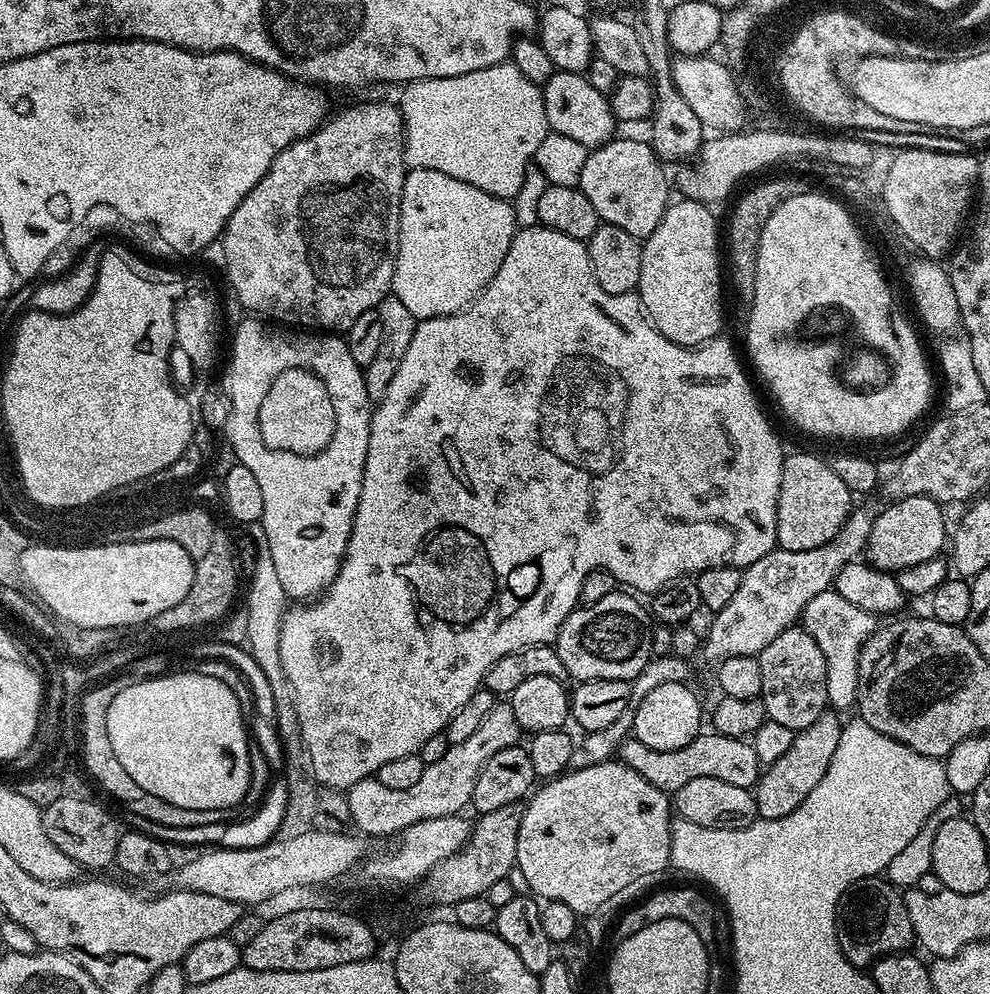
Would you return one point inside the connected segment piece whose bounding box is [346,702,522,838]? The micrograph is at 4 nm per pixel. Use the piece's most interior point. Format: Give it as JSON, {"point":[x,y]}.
{"point":[446,787]}

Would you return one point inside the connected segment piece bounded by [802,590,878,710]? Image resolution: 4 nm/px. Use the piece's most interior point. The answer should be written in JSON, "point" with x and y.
{"point":[840,628]}

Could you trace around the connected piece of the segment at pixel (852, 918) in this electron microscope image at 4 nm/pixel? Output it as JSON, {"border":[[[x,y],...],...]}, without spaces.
{"border":[[[870,876],[851,884],[836,905],[836,937],[842,954],[861,970],[884,956],[907,953],[911,949],[908,947],[913,947],[916,935],[914,926],[910,926],[910,914],[901,889],[880,876]]]}

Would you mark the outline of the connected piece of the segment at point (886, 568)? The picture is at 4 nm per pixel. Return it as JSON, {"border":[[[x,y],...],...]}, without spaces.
{"border":[[[911,496],[905,500],[894,500],[881,512],[875,513],[866,549],[867,563],[883,572],[900,573],[904,568],[918,566],[941,555],[940,547],[945,547],[945,509],[936,501],[925,496]]]}

